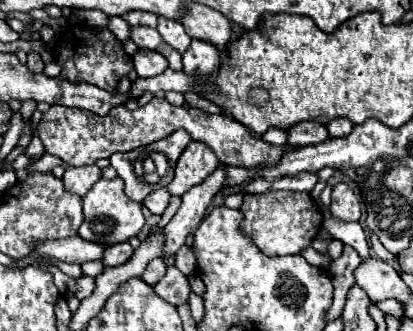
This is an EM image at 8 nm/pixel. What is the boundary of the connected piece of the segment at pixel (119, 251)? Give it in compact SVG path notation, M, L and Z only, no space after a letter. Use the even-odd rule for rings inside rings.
M129 242L115 244L115 246L105 248L101 262L103 262L103 266L119 266L119 264L125 264L131 258L131 254L133 254L133 248Z

